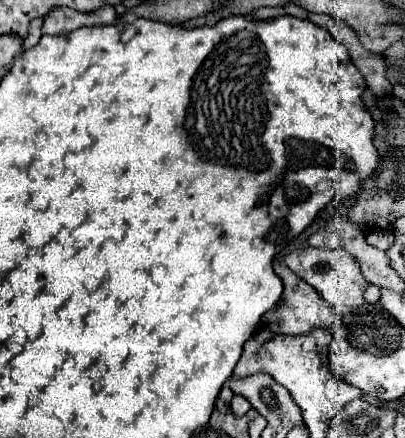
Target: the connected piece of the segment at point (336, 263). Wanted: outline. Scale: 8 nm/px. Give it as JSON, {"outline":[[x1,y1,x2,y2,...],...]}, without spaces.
{"outline":[[303,248,283,256,283,262,307,284,311,284,323,298,331,304,335,312,343,312,345,308,357,308,363,304,363,290,367,280,363,280,361,270,357,268,355,258,343,250,329,250,329,248]]}

